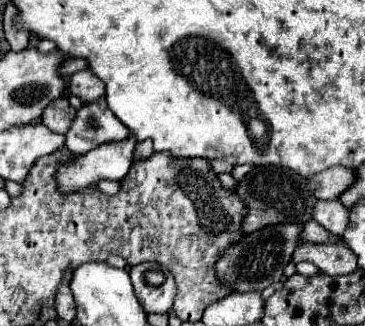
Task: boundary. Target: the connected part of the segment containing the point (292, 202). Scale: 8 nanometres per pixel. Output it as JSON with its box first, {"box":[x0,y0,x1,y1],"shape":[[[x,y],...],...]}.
{"box":[237,167,317,233],"shape":[[[257,167],[257,171],[247,175],[237,185],[239,197],[249,205],[249,213],[243,221],[243,231],[253,233],[267,225],[279,225],[279,223],[305,225],[307,221],[311,221],[317,197],[309,191],[307,181],[309,179],[297,175],[295,171],[289,171],[285,167]]]}

